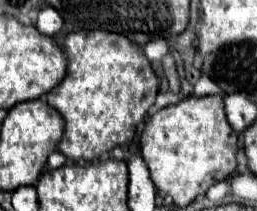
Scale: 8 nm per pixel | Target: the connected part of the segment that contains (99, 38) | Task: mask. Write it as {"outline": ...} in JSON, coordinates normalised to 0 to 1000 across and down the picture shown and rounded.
{"outline":[[[354,142],[268,161],[253,190],[253,256],[268,284],[261,360],[183,445],[183,483],[222,512],[230,540],[253,559],[253,645],[230,682],[230,720],[284,758],[362,758],[432,720],[447,692],[510,682],[533,588],[603,493],[603,455],[619,436],[619,370],[588,322],[588,294],[564,275],[556,237],[471,161]]]}

